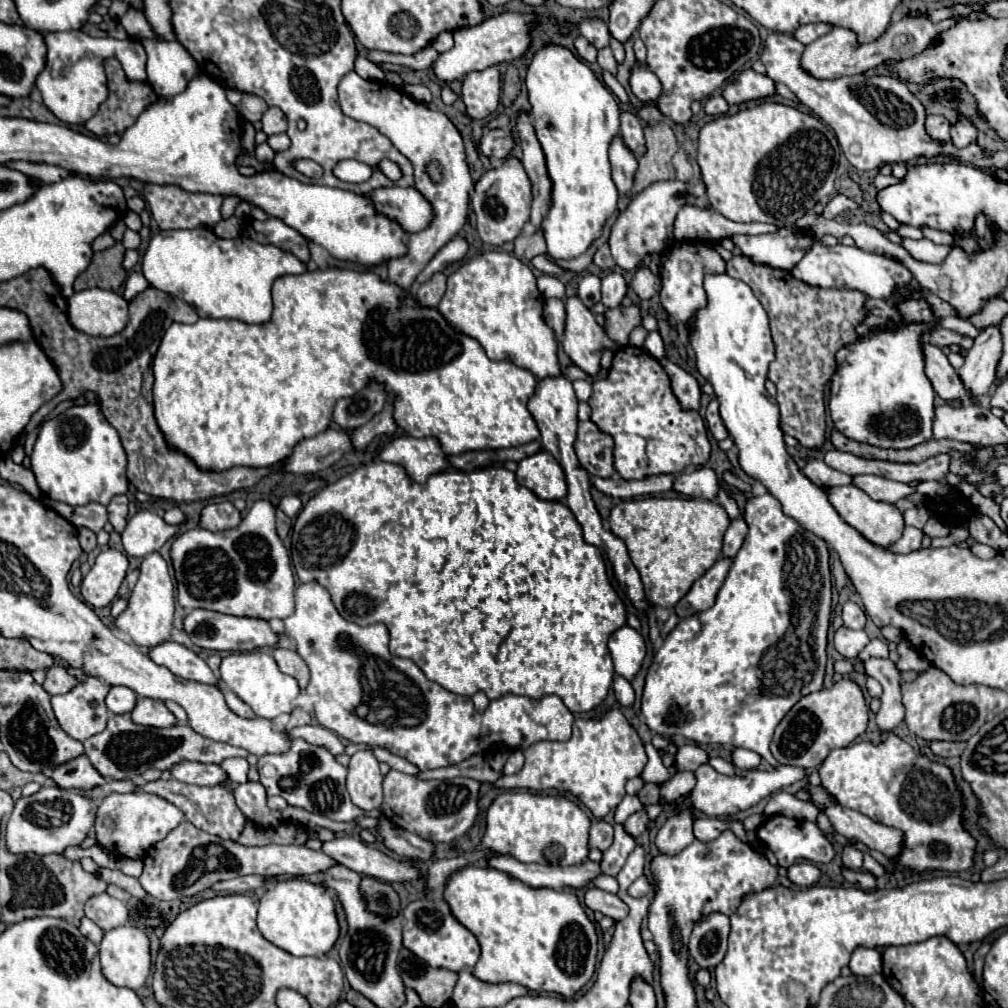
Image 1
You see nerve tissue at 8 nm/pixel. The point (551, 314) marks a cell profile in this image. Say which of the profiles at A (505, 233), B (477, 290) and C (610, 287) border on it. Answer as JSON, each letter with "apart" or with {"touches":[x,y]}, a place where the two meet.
{"A":"apart","B":{"touches":[547,324]},"C":"apart"}

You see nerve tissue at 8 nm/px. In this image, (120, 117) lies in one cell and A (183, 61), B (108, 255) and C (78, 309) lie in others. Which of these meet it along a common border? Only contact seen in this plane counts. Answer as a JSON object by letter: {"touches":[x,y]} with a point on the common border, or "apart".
{"A":{"touches":[152,89]},"B":"apart","C":"apart"}

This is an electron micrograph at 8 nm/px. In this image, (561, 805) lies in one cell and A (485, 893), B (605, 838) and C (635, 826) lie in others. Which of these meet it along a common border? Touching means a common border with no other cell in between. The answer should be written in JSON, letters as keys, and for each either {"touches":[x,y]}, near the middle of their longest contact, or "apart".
{"A":{"touches":[457,871]},"B":{"touches":[588,834]},"C":"apart"}

